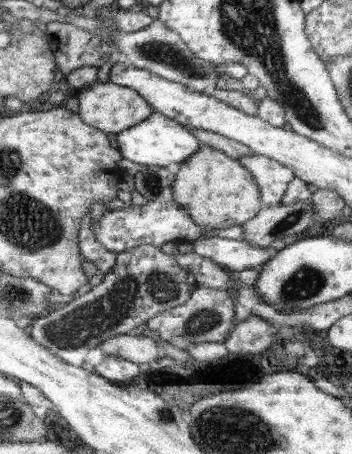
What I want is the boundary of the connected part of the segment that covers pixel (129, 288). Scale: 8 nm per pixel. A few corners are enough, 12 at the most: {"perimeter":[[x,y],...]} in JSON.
{"perimeter":[[154,245],[28,332],[70,365],[184,305],[196,276]]}

